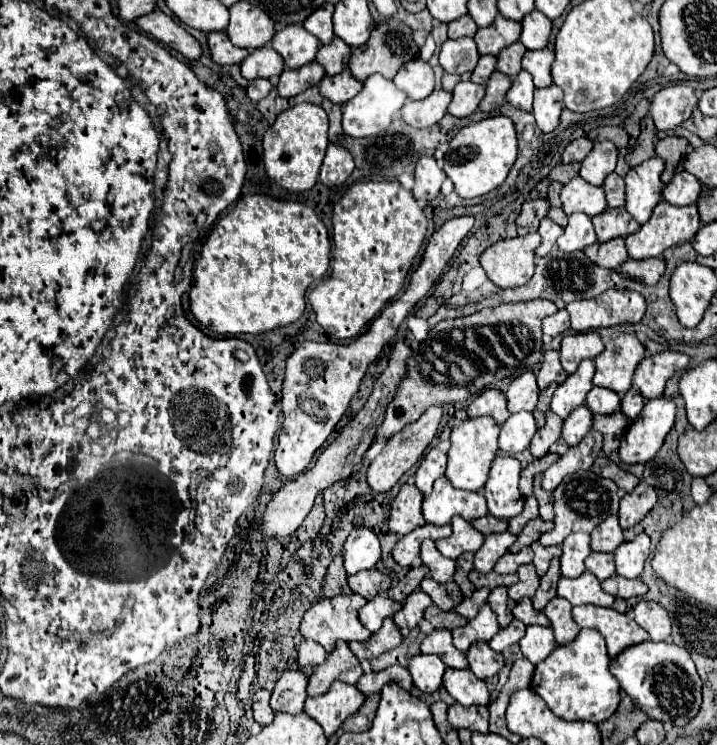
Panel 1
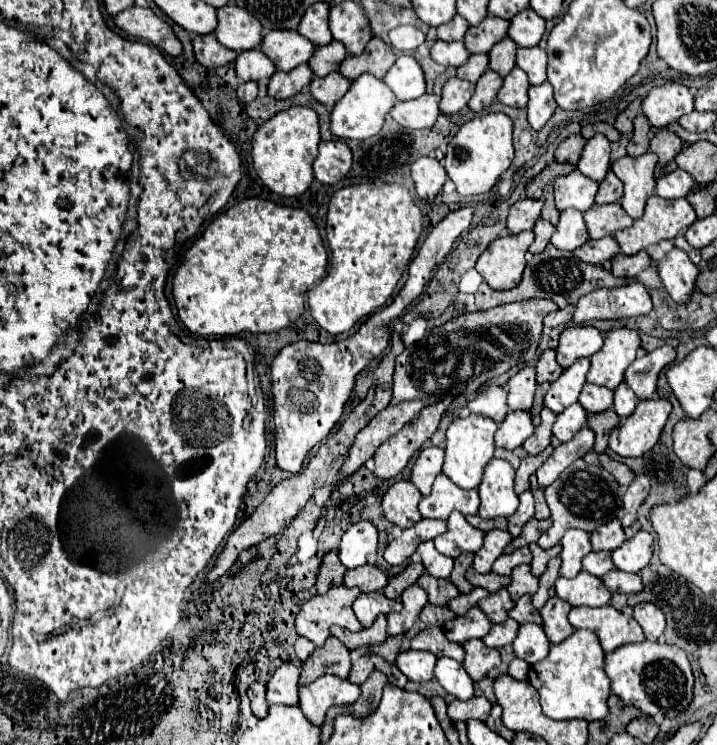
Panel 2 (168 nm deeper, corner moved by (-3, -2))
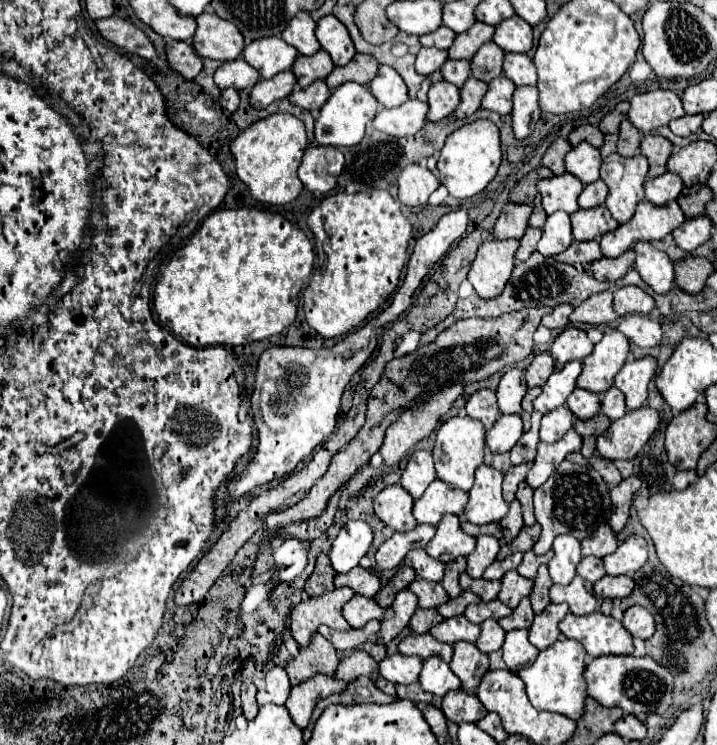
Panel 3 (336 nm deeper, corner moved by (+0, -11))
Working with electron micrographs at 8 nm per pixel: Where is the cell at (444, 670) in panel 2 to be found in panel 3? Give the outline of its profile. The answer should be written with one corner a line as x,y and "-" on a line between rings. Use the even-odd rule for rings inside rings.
430,656
422,664
422,672
418,680
426,692
436,696
444,696
446,692
460,688
458,676
450,670
450,666
444,660
440,660
440,656

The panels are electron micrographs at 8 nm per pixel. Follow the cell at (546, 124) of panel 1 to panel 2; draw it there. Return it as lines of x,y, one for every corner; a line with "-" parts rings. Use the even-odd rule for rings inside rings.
549,81
529,87
529,105
527,105
527,117
529,125
539,131
555,113
557,101
553,99
553,87

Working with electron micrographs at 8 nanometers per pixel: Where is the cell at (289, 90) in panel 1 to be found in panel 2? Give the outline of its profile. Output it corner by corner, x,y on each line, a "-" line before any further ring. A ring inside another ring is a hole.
307,63
295,67
289,73
277,71
269,83
269,95
273,99
289,99
289,97
297,95
303,87
307,87
311,83
311,79
313,79
313,71
309,71

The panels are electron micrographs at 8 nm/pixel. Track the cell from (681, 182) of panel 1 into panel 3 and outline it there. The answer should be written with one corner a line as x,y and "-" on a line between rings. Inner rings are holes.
664,172
658,178
646,180
644,194
646,194
648,202
652,202
656,206
662,206
662,204
668,204
670,200
676,200
678,194
682,192
682,188
684,188
684,184
676,174

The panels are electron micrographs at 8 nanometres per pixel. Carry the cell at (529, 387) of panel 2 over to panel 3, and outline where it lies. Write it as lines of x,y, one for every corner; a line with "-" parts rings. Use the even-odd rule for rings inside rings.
510,368
502,378
496,388
498,396
498,408
502,414
520,414
522,412
522,396
526,394
528,386
524,380
524,370
520,368

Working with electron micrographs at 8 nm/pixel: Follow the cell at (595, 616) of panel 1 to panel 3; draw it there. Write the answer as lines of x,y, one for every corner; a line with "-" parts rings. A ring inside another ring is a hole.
592,612
588,616
568,614
558,628
566,638
578,640
592,658
634,652
632,636
624,630
622,622
602,612

